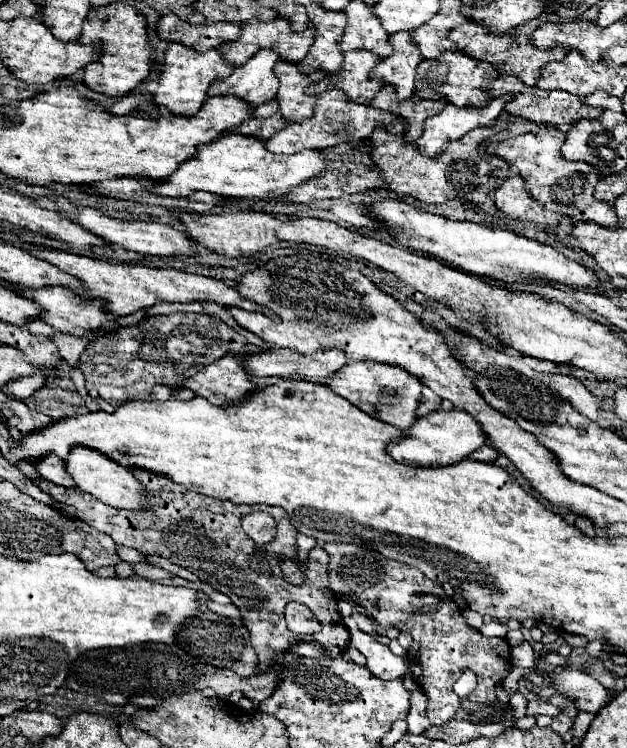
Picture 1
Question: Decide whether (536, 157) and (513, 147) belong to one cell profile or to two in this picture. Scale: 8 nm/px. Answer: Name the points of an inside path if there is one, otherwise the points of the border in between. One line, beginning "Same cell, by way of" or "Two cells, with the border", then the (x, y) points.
Same cell, by way of (524, 152)

